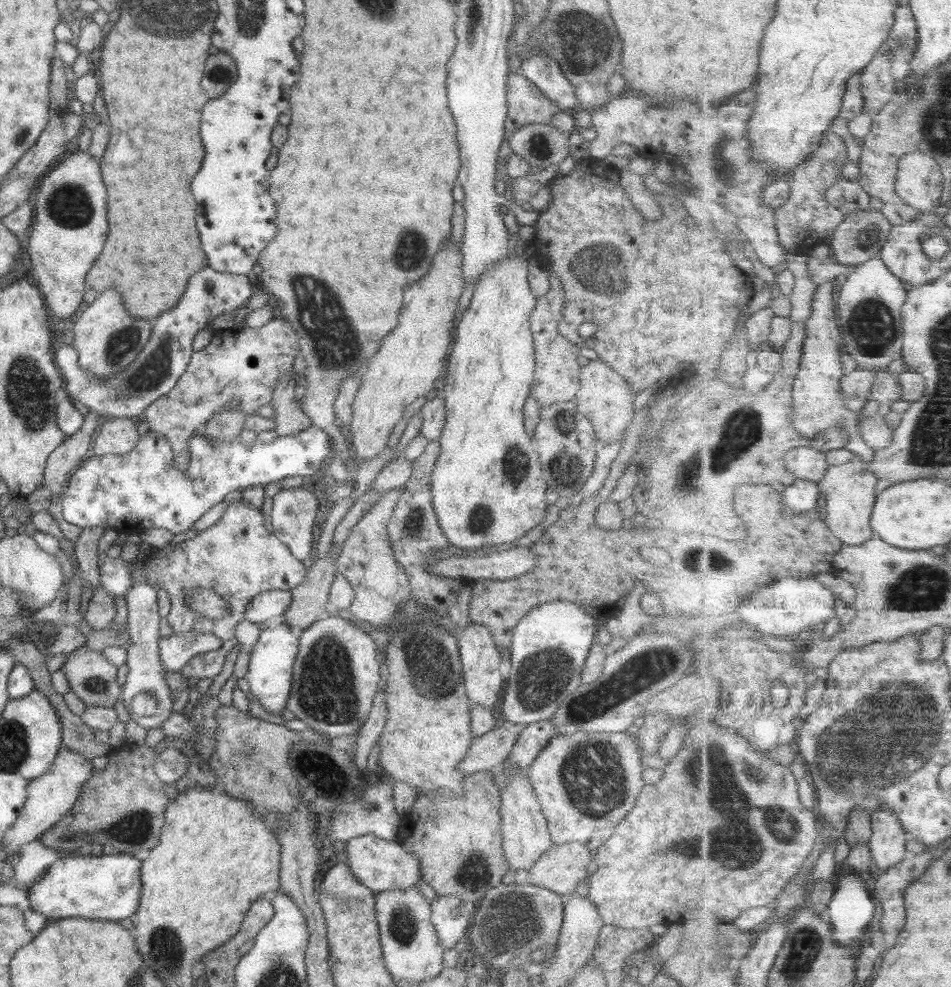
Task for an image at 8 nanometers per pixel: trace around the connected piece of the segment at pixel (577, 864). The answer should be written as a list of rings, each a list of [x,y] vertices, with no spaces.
[[[582,844],[552,846],[530,868],[528,882],[556,894],[572,894],[578,882],[590,874],[593,859],[590,850]]]

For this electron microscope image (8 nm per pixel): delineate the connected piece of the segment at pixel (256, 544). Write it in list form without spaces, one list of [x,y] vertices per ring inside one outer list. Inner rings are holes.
[[[243,499],[232,501],[227,506],[222,518],[207,528],[202,529],[195,538],[180,542],[166,554],[160,554],[158,548],[150,553],[150,557],[137,562],[146,574],[146,584],[156,590],[158,586],[164,588],[170,596],[172,609],[168,614],[169,626],[174,634],[185,632],[199,632],[214,634],[220,639],[221,647],[193,656],[180,674],[186,680],[212,678],[219,675],[226,662],[230,650],[239,644],[235,635],[235,626],[244,620],[247,604],[261,592],[269,590],[292,590],[306,579],[307,570],[300,560],[296,560],[288,548],[271,532],[267,516],[262,509],[254,509]],[[202,586],[213,590],[230,604],[231,615],[222,619],[204,618],[194,614],[184,604],[191,588]]]

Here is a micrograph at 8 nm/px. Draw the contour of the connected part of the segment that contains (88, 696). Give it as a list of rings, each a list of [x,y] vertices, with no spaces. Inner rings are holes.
[[[84,644],[67,654],[61,669],[70,690],[87,706],[112,707],[120,700],[122,688],[118,683],[118,670],[106,660],[104,652],[97,653]]]

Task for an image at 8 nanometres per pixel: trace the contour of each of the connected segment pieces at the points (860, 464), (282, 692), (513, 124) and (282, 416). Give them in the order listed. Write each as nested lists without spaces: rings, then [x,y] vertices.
[[[856,457],[849,463],[831,465],[827,475],[819,482],[821,492],[827,501],[827,523],[833,533],[845,544],[860,546],[870,542],[876,536],[871,520],[877,506],[876,486],[879,476],[872,472],[862,457]]]
[[[284,621],[272,628],[262,627],[256,644],[251,648],[248,673],[244,677],[248,681],[251,693],[270,714],[282,714],[292,688],[293,666],[299,651],[299,638],[290,629],[289,624]]]
[[[516,67],[508,74],[507,79],[507,118],[505,121],[505,136],[498,150],[499,157],[509,158],[512,148],[508,138],[514,131],[528,124],[550,124],[552,117],[561,110],[542,92],[522,76]]]
[[[288,370],[283,372],[276,385],[272,400],[269,402],[276,410],[274,431],[278,433],[279,437],[300,432],[312,425],[311,418],[295,401],[294,388],[296,385],[297,382],[292,377],[292,372]]]

